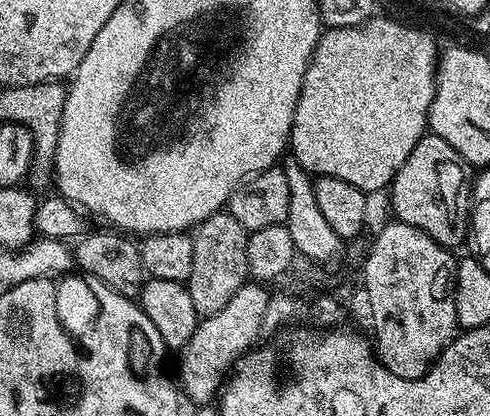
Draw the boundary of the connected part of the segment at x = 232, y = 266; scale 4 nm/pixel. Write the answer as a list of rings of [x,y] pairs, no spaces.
[[[222,210],[198,224],[192,229],[191,235],[193,257],[187,287],[198,317],[204,318],[219,314],[219,310],[223,310],[223,306],[235,298],[235,290],[239,290],[250,279],[247,258],[250,233],[227,210]]]

